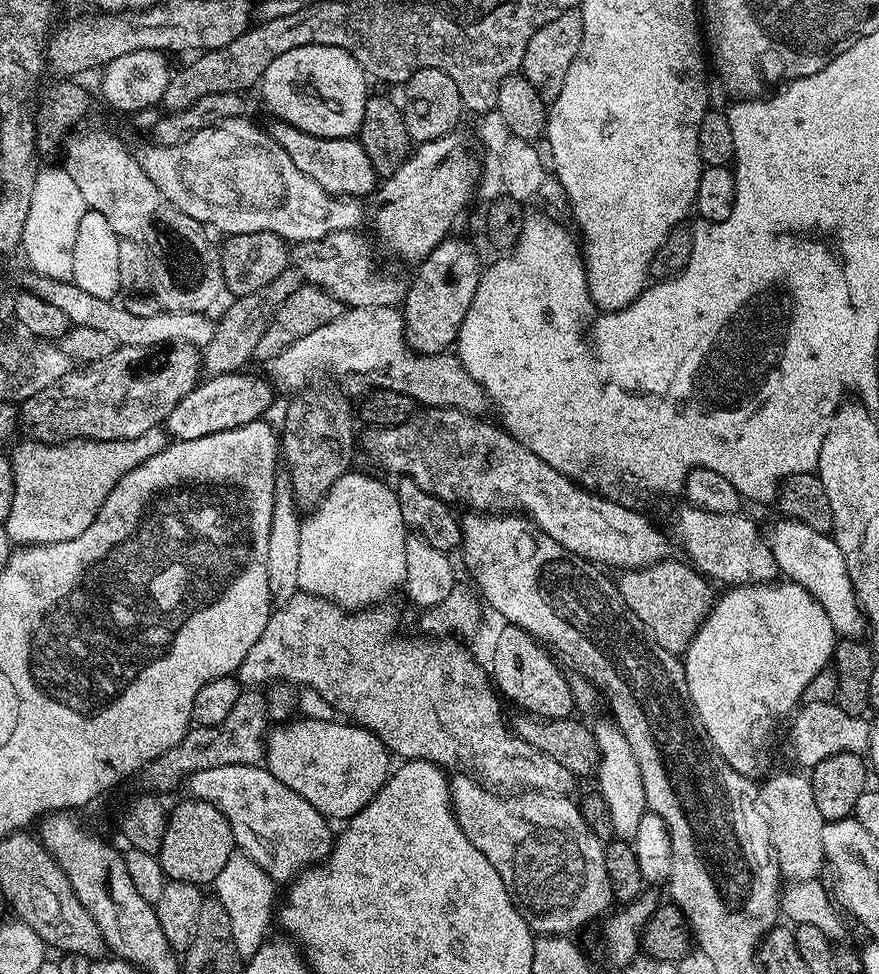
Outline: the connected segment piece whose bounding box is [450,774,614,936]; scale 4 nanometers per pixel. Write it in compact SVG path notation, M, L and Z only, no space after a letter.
M467 774L453 775L450 791L452 812L456 815L458 826L462 826L462 834L466 834L466 838L470 838L470 842L482 850L486 862L498 870L498 878L502 878L513 904L533 933L541 936L576 934L572 932L578 931L583 924L590 923L595 916L603 917L613 907L610 874L606 874L605 841L599 840L588 829L579 806L572 798L551 796L549 792L512 794L505 798L481 786Z

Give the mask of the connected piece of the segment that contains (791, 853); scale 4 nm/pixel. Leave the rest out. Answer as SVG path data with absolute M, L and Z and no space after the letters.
M799 771L796 772L769 775L759 785L756 793L760 813L762 818L766 818L766 826L770 830L770 842L773 852L776 853L776 864L780 868L781 877L788 882L817 879L821 875L819 872L826 868L822 842L822 830L826 822L822 814L818 814L811 779Z

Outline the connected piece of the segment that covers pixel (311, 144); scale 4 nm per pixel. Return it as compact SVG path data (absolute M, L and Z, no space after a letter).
M273 119L271 123L270 133L278 142L278 146L282 146L282 150L286 150L286 154L290 154L294 166L298 166L298 170L302 170L302 174L306 174L306 178L314 178L314 182L318 182L318 186L322 186L322 190L326 190L329 196L365 198L364 196L370 195L371 192L373 195L377 191L378 177L376 171L374 166L370 166L370 158L366 154L366 150L362 150L359 139L318 138L290 126L285 120Z

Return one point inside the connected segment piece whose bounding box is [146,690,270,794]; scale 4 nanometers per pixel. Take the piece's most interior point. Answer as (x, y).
(241, 738)

